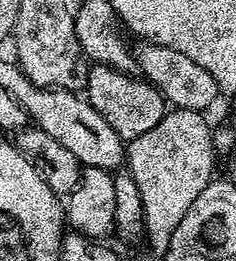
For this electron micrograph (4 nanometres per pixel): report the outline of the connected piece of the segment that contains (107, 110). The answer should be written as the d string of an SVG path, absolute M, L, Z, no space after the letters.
M90 65L84 96L92 103L92 107L96 107L96 111L100 111L100 115L104 115L112 131L116 131L116 135L120 135L127 143L136 139L136 135L144 135L144 131L156 127L156 123L160 123L162 116L168 112L168 102L162 98L161 91L155 85L133 72L122 73L108 65Z

